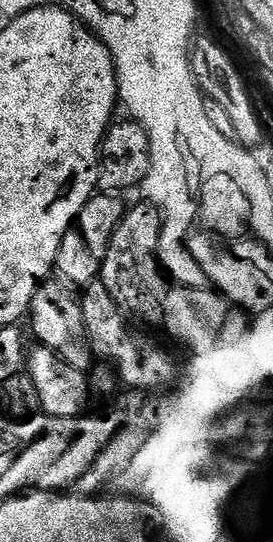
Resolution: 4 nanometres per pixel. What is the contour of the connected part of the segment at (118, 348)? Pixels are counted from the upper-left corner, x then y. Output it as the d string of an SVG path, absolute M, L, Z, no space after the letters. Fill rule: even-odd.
M99 278L84 285L79 303L83 310L83 322L87 326L89 346L102 361L108 362L115 369L120 383L129 390L161 390L173 376L173 360L153 340L140 336L125 321L126 313L122 305L114 300L105 289L105 283ZM123 312L123 313L121 313ZM125 384L126 385L125 385ZM165 384L165 385L164 385Z

